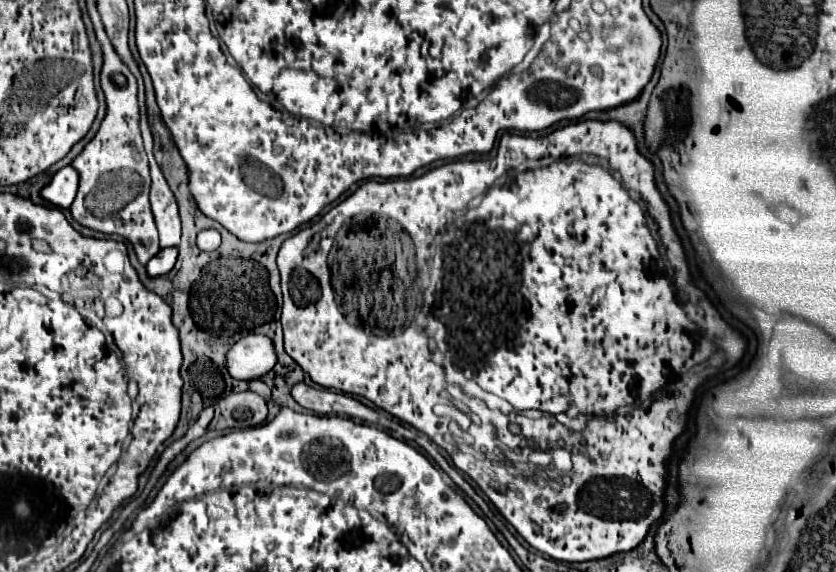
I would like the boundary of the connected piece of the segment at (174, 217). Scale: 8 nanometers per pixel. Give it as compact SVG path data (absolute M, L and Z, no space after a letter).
M144 119L144 129L140 131L142 139L144 139L144 147L146 147L146 155L150 161L150 177L152 177L152 185L150 185L150 205L152 205L152 213L154 213L154 221L160 233L160 249L166 247L176 247L180 243L180 217L178 217L178 205L176 199L152 155L152 135L148 129L148 121Z

